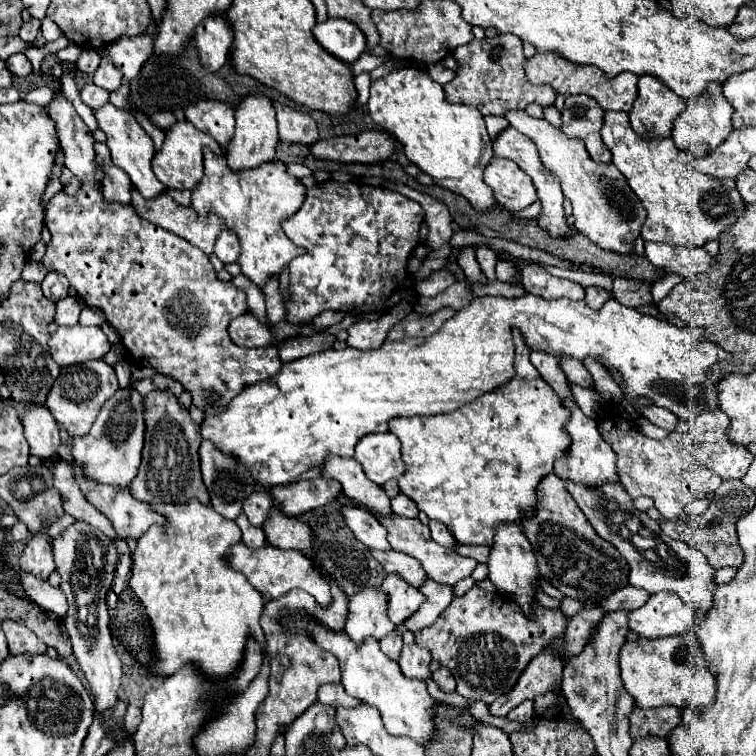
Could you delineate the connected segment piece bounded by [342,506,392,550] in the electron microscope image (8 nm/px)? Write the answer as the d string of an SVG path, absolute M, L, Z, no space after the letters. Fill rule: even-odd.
M346 506L346 508L342 508L342 514L346 518L346 524L354 532L354 536L360 542L364 542L368 548L392 550L392 546L390 546L390 542L386 538L386 534L388 534L386 528L368 510L362 510L358 506Z

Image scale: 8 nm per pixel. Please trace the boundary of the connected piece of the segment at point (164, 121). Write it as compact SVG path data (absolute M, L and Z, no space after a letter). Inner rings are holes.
M156 112L150 116L150 122L154 122L154 126L166 130L168 126L172 126L172 122L176 122L176 118L172 112Z

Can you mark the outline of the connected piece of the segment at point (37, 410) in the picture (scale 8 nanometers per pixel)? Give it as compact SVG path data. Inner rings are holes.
M32 404L24 412L22 426L32 456L38 456L40 460L52 460L58 456L58 448L62 444L58 424L46 406Z

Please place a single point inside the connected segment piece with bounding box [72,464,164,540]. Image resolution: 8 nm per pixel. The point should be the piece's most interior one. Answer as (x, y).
(131, 518)

